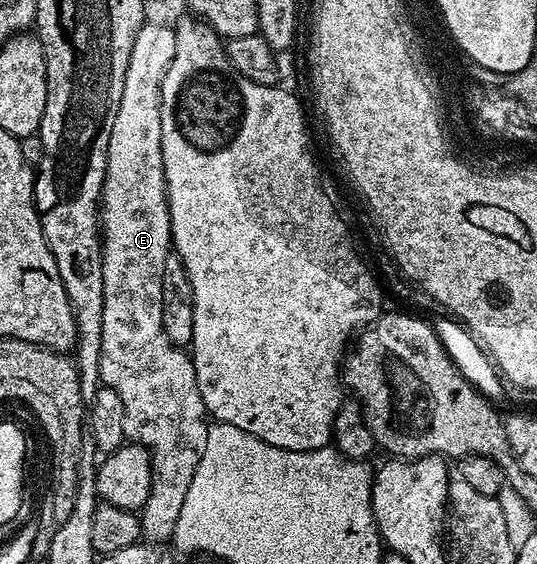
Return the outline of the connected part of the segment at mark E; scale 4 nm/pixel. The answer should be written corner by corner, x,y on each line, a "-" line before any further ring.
147,23
139,31
135,39
135,47
131,49
131,59
127,63
127,79
123,79
123,99
119,99
119,112
115,115
115,123
111,127
111,139
107,143
107,167
105,182
101,188
99,202
99,224
101,227
101,258
103,259
103,349
99,355
99,371
101,385
111,387
115,395
123,403
123,431
126,442
136,443
149,453
151,463
151,495
147,495
147,503
139,511
141,531
144,540
149,543
165,543
170,540
175,531
175,523
179,523
179,511
183,507
183,499
187,495
187,487
191,487
191,479
195,479
195,467
199,467
199,459
203,459
203,451
207,451
207,431
210,422
207,420
203,395
199,391
199,383
195,379
193,358
180,345
173,345
167,339
167,331
163,331
163,267
171,255
173,236
171,235
171,219
169,204
165,190
165,172
163,171
163,143
161,142
161,84
163,75
171,67
171,59
175,59
176,28
165,25

